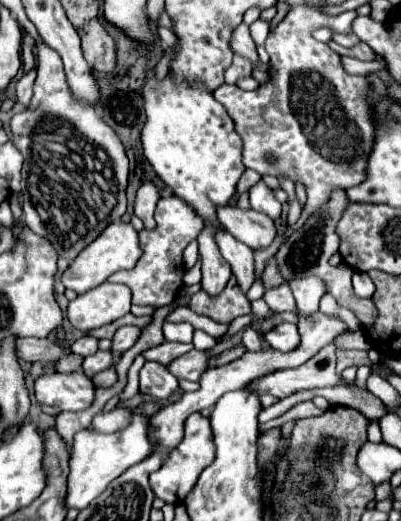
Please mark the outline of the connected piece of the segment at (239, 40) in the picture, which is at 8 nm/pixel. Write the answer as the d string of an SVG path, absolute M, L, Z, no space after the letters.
M242 23L242 25L234 31L234 37L232 37L232 51L238 53L238 55L248 57L252 63L258 61L256 45L254 45L254 39L250 37L250 29L248 29L246 23Z

